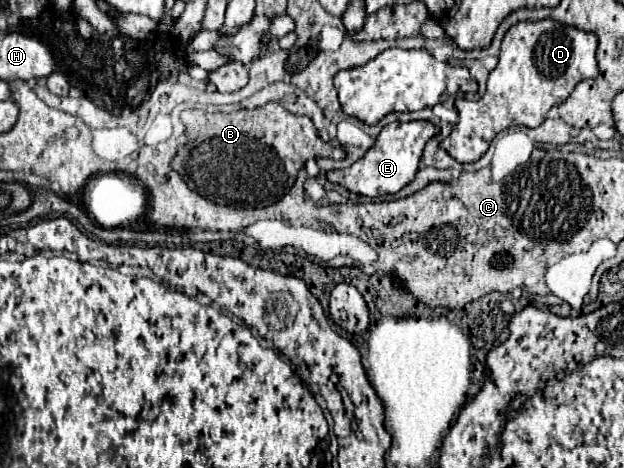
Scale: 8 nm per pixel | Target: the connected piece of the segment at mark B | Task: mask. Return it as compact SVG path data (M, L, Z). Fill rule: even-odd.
M270 102L262 108L254 110L238 110L238 112L204 112L204 110L184 110L180 120L186 126L188 142L174 156L172 170L176 170L194 192L202 198L234 208L264 208L278 202L296 180L298 170L304 166L308 158L312 158L314 142L318 142L318 132L310 118L290 114L278 102Z

